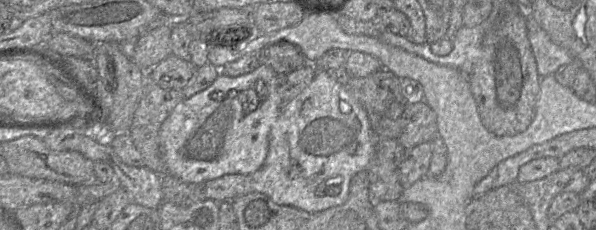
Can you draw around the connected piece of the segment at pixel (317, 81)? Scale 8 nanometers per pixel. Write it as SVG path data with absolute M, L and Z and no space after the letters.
M317 71L312 82L298 96L283 103L278 118L270 130L266 159L261 168L251 175L253 192L267 195L276 204L293 206L310 214L342 205L348 199L351 179L360 171L368 171L371 159L376 151L377 143L378 136L371 127L366 111L352 95L348 87L338 83L327 71Z

